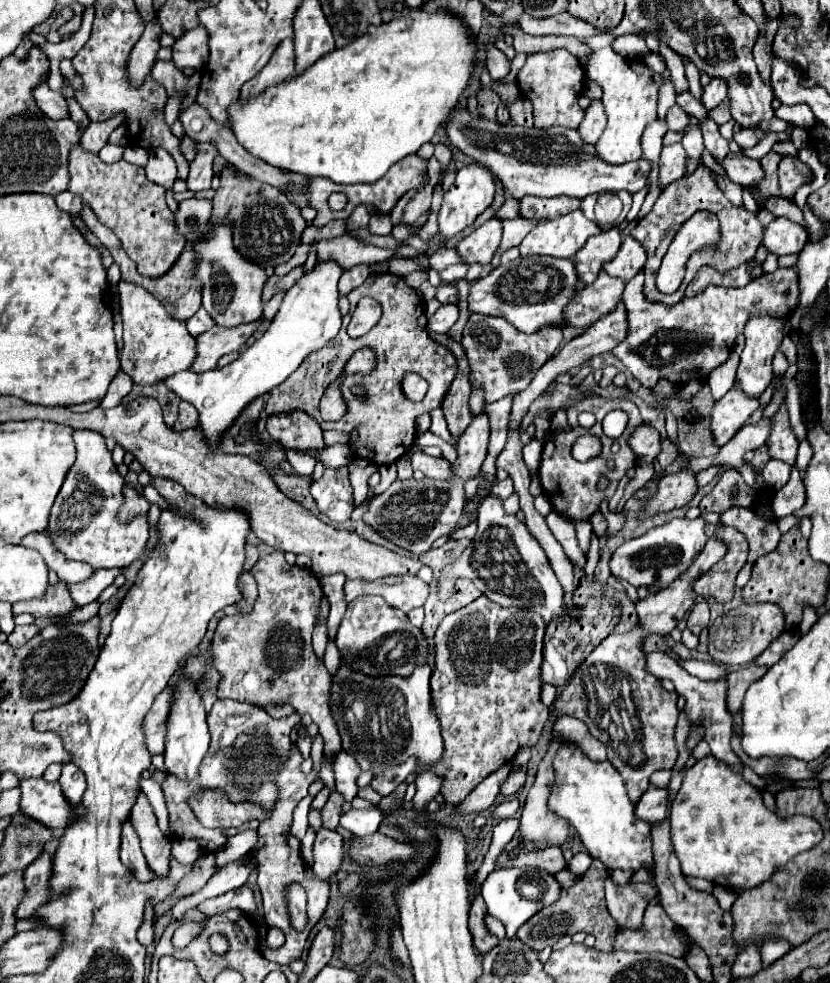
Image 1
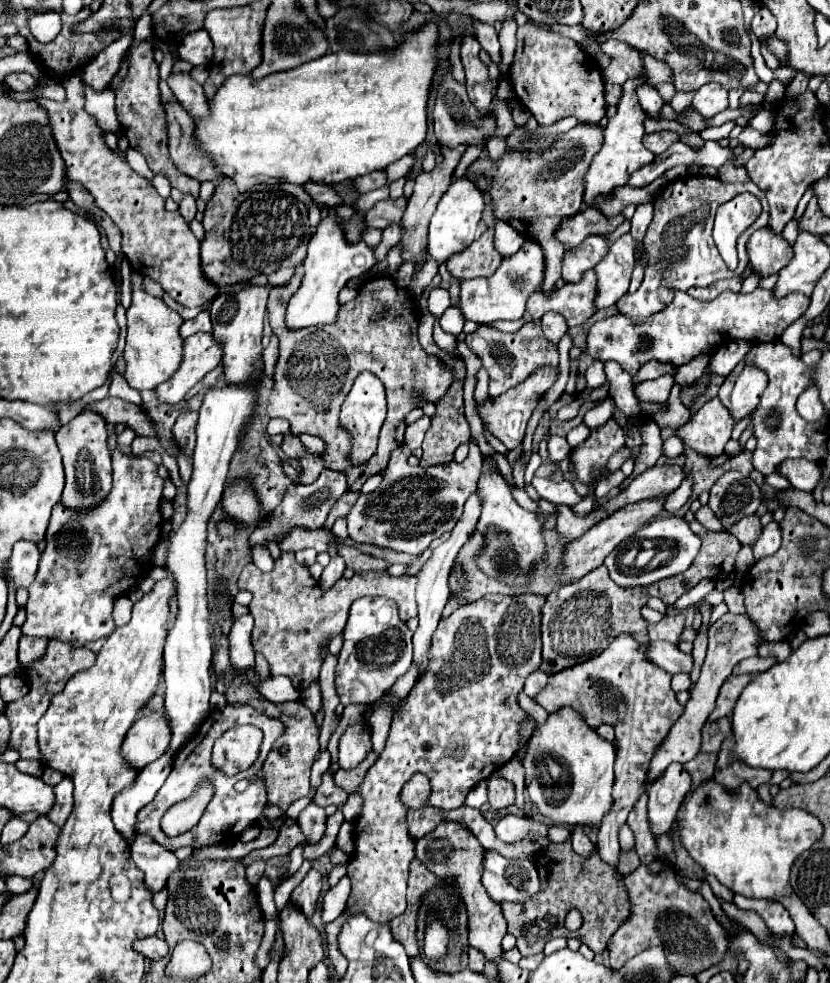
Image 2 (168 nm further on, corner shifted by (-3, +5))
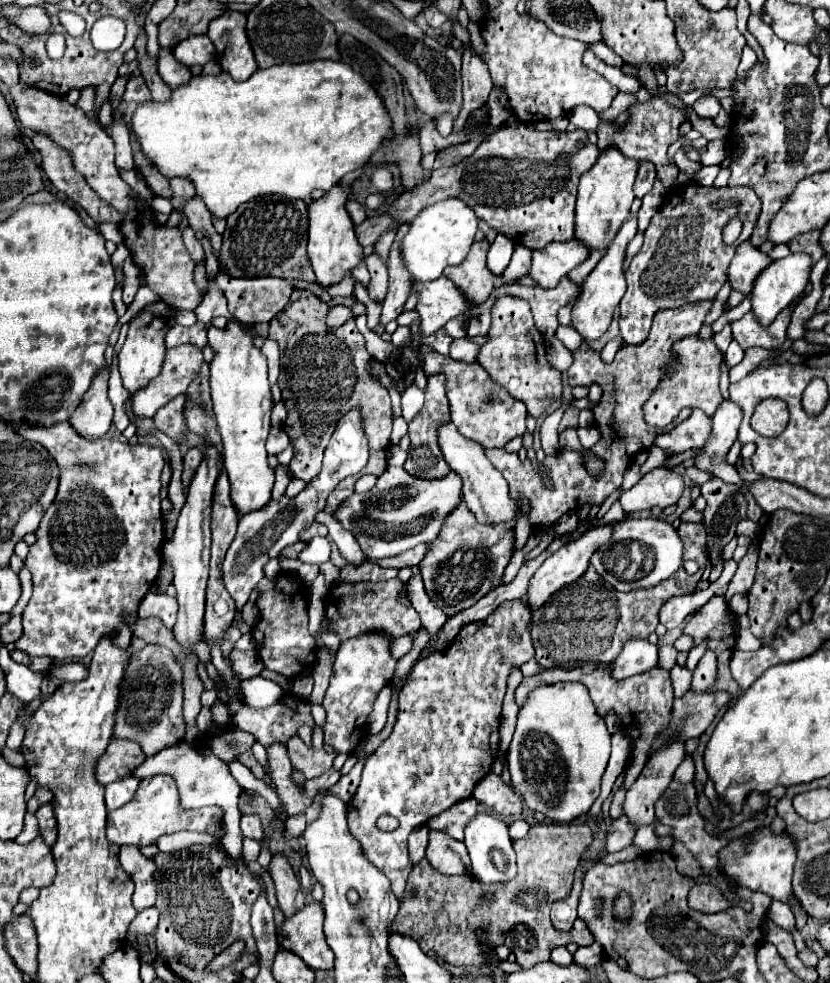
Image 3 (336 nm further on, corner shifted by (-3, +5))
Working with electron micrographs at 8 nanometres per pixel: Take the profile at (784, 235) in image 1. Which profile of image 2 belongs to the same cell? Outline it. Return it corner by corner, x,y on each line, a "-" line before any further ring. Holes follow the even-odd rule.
765,226
753,232
747,242
747,252
753,270
761,276
769,276
791,262
793,246
783,238
783,234
777,234
769,226

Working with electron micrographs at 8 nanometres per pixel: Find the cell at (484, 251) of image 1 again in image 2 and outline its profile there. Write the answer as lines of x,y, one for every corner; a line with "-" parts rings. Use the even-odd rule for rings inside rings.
489,228
463,252
453,254
447,260
447,270
453,278
491,276
499,268
501,260
503,256
493,246
493,228

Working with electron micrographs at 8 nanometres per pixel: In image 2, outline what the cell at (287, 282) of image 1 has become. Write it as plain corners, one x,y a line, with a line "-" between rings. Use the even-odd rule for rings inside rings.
297,268
293,278
285,284
285,286
271,286
271,294
269,294
269,304
267,304
267,312
269,312
269,322
273,332
279,336
279,348
281,348
281,356
277,360
275,366
275,386
271,390
269,402
267,402
267,414
269,418
285,418
291,424
291,432
301,434
315,434
321,436
329,446
325,450
325,468
335,468
343,474
351,474
353,472
353,480
347,480
349,490
361,490
363,482
377,474
381,468
387,466
389,462
389,454
405,442
403,434
407,428
405,416
419,408
423,402
437,402
439,398
443,398
451,386
453,380
453,368
445,366
437,356
431,356
423,350
423,346
419,344
417,338
417,328
419,328
419,308
415,304
415,300
409,296
409,292
405,288
399,288
391,277
375,276
363,282
363,286
357,292
357,298
343,304
341,306
341,314
339,320
343,320
343,324
333,324
333,332
317,332
317,328
305,328
303,332
287,332
283,320
285,320
285,308
287,308
287,300
291,298
291,292
295,292
295,288
299,288
299,280
303,276
303,268
-
373,279
373,280
371,280
-
385,308
388,310
385,311
-
379,314
379,320
373,320
373,316
-
317,334
317,336
315,336
-
369,370
371,374
375,374
387,392
387,418
381,426
379,433
379,454
373,454
373,466
367,464
359,464
353,466
349,460
349,452
353,448
353,438
351,434
339,424
339,410
343,404
343,398
349,394
353,380
357,378
359,372

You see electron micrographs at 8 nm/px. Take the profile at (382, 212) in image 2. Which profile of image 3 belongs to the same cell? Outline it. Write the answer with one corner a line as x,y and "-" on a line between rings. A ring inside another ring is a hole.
533,124
517,128
501,128
487,136
471,160
449,168
433,170
429,182
411,192
404,192
391,206
391,212
367,218
355,226
361,246
375,244
383,232
397,222
411,222
425,206
447,198
469,200
477,218
485,220
493,230
523,244
527,248
545,248
551,242
569,242
575,232
575,196
581,174
585,174
599,158
599,148
589,142
585,130
575,132
539,132

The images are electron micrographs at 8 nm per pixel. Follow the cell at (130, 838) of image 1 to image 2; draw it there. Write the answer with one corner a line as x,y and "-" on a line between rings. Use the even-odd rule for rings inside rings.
167,750
159,760
147,764
139,772
139,780
131,788
125,788
115,796
113,808
111,808
111,818
115,828
127,838
135,838
135,824
137,824
137,814
139,810
153,800
157,790
163,786
167,780
169,772
173,766
173,752

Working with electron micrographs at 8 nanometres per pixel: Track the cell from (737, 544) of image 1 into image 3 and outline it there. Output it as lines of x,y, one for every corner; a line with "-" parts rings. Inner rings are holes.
685,522
677,528
679,538
683,540
683,560
697,560
701,564
699,572
695,576
689,576
683,568
675,572
675,576
669,576
667,580
659,582
653,588
633,590
629,594
619,592
611,588
597,572
595,568
587,568
587,572
575,580
573,584
561,588
555,592
549,602
545,602
541,608
533,612
531,618
531,640
535,648
535,660
541,668
577,668
585,664
603,664
611,662
619,654
619,648
631,640
631,638
647,638
651,632
655,632
659,624
659,608
667,598
689,594
695,590
697,582
701,580
707,554
707,532
703,524
691,524

